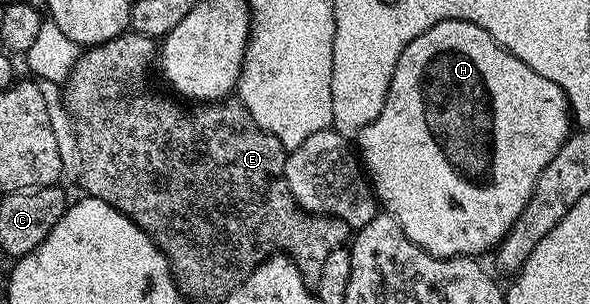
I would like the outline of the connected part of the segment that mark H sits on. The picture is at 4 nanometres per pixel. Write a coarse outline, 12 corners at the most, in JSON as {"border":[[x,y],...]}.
{"border":[[482,27],[402,51],[358,153],[435,257],[495,250],[568,97]]}

